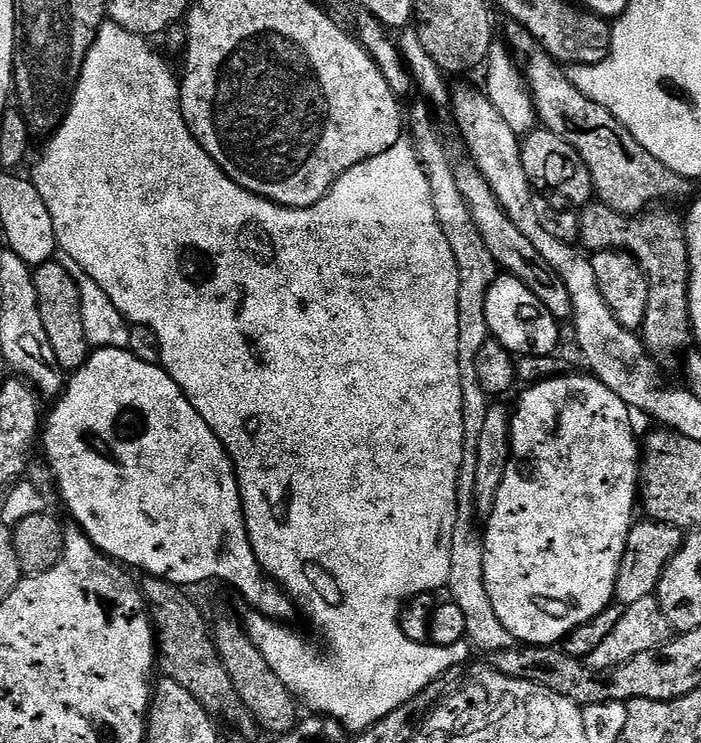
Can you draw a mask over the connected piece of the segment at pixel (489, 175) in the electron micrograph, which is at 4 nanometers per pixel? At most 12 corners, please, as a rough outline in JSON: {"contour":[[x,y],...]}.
{"contour":[[484,92],[451,93],[471,163],[505,206],[530,206],[521,137]]}

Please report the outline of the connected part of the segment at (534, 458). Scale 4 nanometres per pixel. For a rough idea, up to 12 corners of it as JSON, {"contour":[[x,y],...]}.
{"contour":[[591,374],[514,408],[484,582],[517,641],[613,603],[642,440]]}

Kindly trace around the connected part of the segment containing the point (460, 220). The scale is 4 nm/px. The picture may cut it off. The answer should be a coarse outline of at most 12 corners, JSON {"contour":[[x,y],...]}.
{"contour":[[416,104],[410,139],[460,267],[460,298],[483,305],[498,275],[454,160]]}

